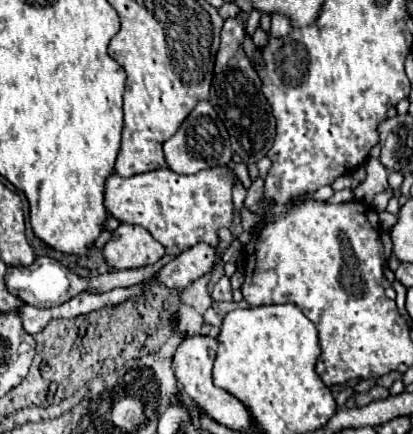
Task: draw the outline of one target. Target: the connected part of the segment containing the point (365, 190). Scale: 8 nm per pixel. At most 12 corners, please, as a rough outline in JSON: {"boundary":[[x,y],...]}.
{"boundary":[[379,158],[365,160],[365,180],[353,198],[371,204],[377,192],[389,188],[389,170]]}

